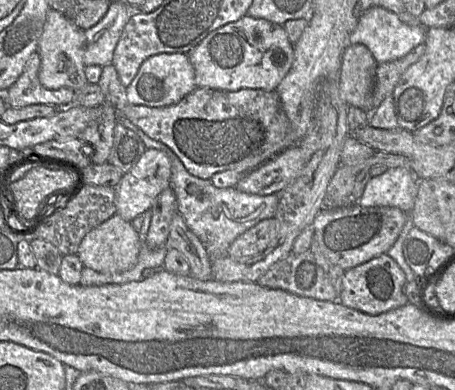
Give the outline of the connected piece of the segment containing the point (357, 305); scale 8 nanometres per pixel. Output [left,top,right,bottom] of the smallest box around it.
[338,253,409,315]

